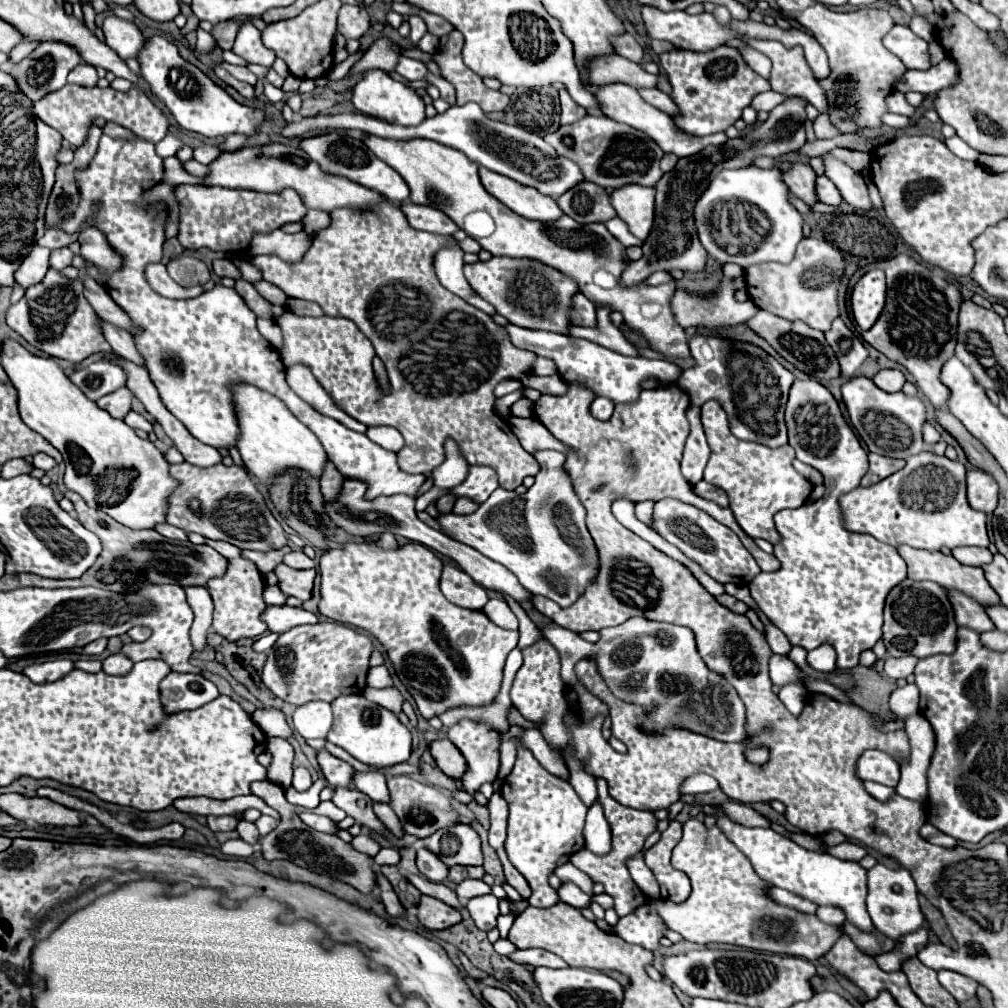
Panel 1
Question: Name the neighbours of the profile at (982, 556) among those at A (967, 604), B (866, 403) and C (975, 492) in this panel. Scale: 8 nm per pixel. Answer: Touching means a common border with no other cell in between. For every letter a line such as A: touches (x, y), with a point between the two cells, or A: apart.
A: apart
B: apart
C: apart

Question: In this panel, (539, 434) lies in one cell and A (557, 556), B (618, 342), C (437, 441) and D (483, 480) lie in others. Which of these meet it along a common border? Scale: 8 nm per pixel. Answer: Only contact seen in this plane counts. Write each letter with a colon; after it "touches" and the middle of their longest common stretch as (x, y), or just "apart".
A: touches (549, 448)
B: apart
C: touches (519, 439)
D: apart

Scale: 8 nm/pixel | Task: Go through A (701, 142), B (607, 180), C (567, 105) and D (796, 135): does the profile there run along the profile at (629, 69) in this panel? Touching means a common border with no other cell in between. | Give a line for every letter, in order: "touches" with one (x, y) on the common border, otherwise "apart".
A: touches (621, 83)
B: apart
C: apart
D: apart

